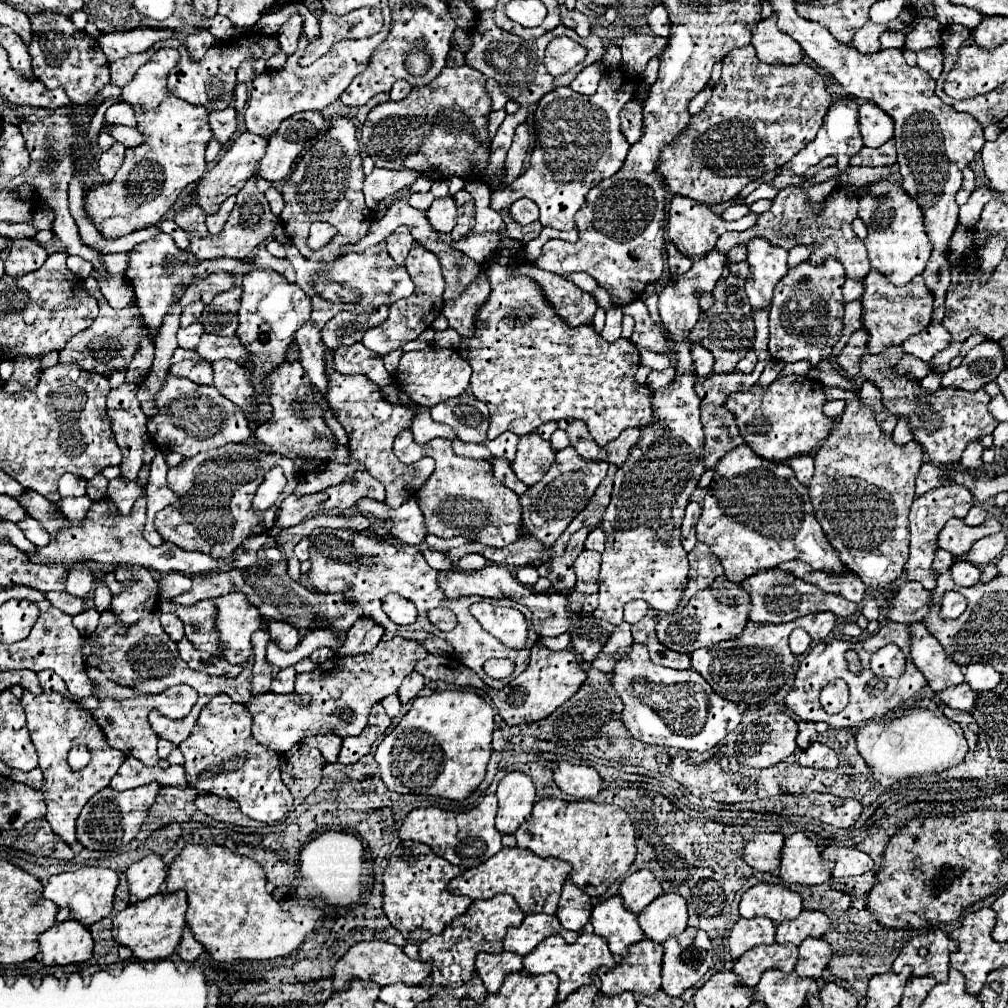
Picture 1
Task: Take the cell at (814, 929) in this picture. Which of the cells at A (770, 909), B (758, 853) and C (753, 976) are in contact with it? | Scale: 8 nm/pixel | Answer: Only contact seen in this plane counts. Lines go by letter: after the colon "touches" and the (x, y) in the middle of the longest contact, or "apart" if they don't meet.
A: touches (790, 919)
B: apart
C: touches (787, 942)

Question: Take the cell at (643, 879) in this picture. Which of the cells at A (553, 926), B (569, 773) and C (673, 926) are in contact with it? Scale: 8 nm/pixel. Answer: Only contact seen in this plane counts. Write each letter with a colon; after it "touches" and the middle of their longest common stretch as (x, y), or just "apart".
A: apart
B: apart
C: touches (649, 903)

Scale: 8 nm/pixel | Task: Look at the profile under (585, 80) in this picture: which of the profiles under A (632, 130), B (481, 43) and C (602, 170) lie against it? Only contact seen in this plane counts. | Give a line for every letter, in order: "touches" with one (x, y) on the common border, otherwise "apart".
A: apart
B: touches (591, 63)
C: touches (584, 93)

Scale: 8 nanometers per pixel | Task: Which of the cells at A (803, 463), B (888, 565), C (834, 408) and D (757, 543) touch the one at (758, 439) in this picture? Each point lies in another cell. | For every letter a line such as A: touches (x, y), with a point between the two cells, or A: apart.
A: touches (799, 455)
B: touches (825, 438)
C: touches (825, 414)
D: touches (763, 457)

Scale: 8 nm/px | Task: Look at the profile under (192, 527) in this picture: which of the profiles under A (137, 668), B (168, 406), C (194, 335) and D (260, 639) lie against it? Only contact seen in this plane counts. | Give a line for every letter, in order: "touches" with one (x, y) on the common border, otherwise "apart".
A: apart
B: touches (214, 448)
C: apart
D: apart

